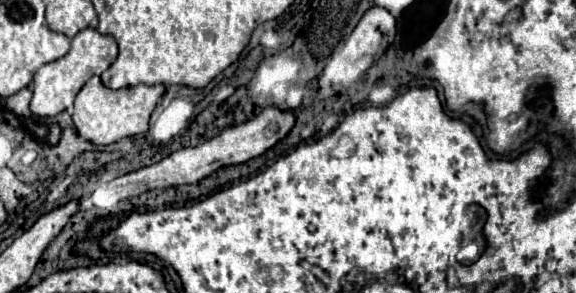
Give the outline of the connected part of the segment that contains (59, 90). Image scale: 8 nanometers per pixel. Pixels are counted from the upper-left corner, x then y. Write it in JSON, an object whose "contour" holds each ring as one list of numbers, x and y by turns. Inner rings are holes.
{"contour":[[93,28,81,30,73,40,71,40,71,50,55,60,45,64,43,68,37,70,31,90,33,90,33,100,31,100,31,112,37,116,57,116,63,110,73,108,73,100,81,86,95,74,105,72,111,66,111,52,113,60,117,58,117,42,111,36,103,36]]}

